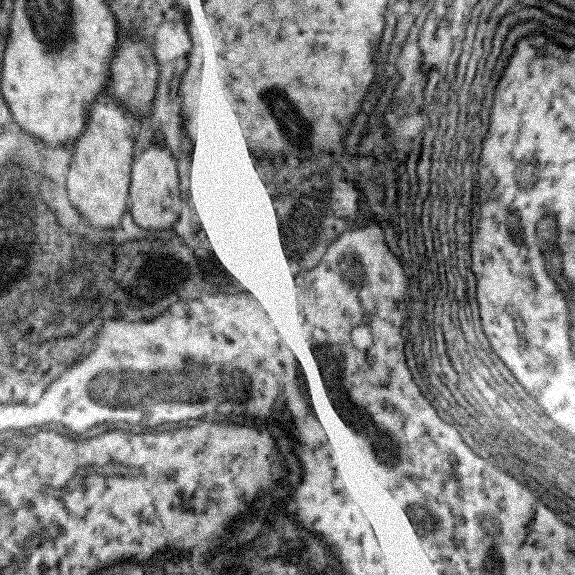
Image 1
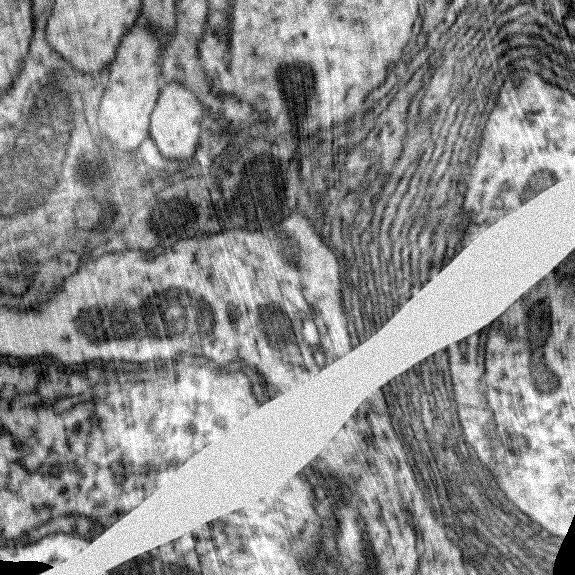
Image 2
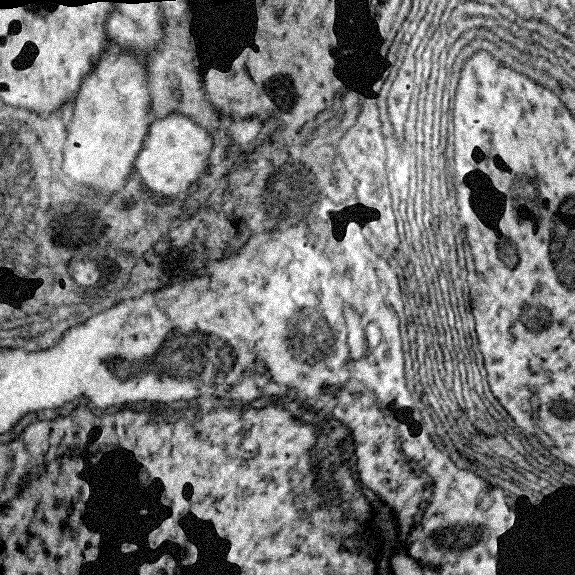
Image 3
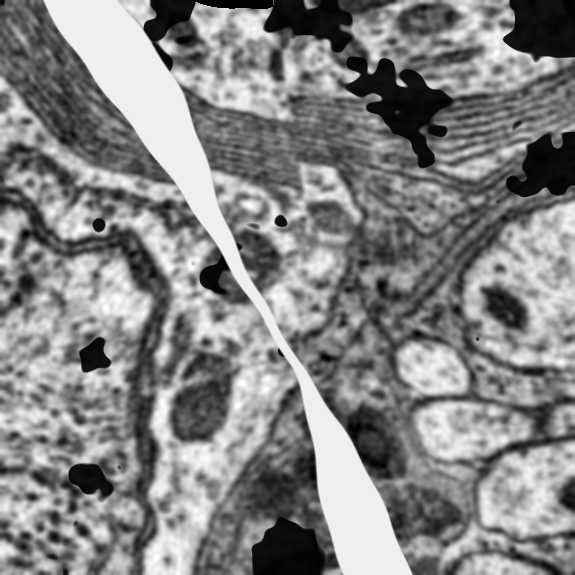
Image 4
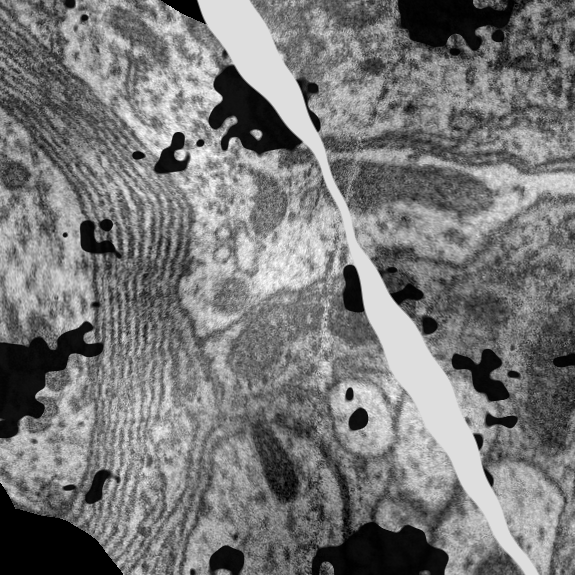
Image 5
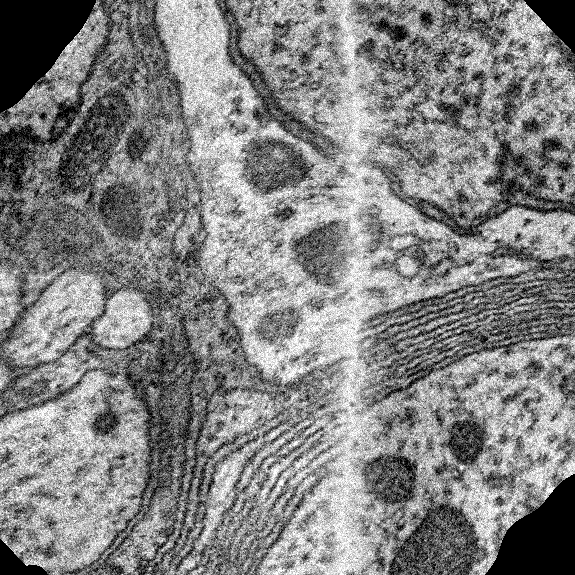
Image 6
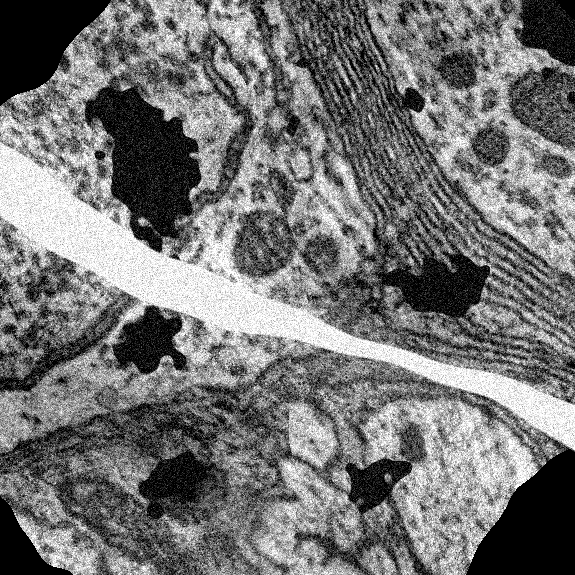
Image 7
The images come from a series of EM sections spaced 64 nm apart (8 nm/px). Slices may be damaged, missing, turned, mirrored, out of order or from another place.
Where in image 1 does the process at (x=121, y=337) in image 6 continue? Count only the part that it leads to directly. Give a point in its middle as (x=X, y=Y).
(x=153, y=190)

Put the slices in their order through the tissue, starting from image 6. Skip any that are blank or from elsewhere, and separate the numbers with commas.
6, 7, 4, 3, 2, 5, 1

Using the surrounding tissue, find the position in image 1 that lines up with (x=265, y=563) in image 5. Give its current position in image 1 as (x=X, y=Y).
(x=286, y=10)

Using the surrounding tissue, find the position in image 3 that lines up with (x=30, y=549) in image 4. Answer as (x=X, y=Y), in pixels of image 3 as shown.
(x=45, y=559)

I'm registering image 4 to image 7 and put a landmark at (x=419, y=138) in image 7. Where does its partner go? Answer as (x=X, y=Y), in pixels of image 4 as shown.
(x=300, y=98)

